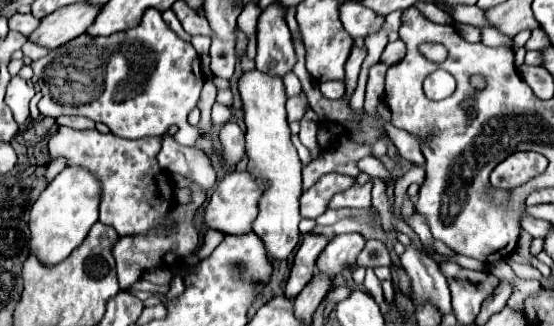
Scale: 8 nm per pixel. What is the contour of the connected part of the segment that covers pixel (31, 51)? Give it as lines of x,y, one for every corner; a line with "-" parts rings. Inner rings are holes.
27,41
22,46
22,51
24,53
24,56
29,57
32,60
41,58
48,53
48,50
46,48
38,46
29,41

